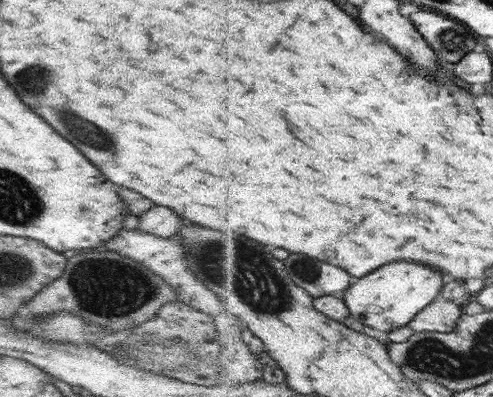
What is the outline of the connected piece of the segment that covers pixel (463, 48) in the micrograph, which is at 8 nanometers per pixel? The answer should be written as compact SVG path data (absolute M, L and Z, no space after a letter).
M428 8L411 17L442 60L456 64L474 51L476 40L467 23Z

